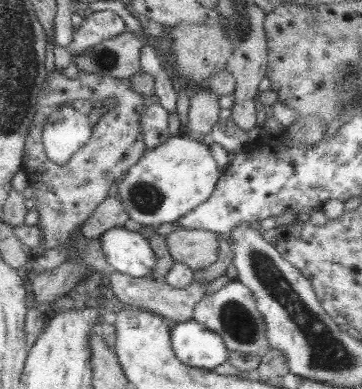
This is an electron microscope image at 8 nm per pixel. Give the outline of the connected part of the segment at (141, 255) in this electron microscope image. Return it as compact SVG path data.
M117 226L100 235L102 253L114 271L131 277L153 275L156 253L150 246L145 231L130 231Z

